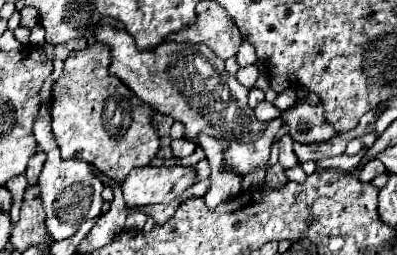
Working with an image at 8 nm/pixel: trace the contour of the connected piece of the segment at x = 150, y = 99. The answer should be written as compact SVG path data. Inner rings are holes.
M112 26L96 28L94 38L112 50L110 74L120 78L144 104L156 112L182 122L186 126L188 140L196 140L198 134L226 140L250 136L250 142L232 142L230 148L224 150L226 162L238 174L248 174L268 162L272 140L276 130L282 128L282 122L278 122L278 118L270 122L258 122L254 118L254 110L248 106L248 88L226 72L224 60L208 50L208 46L168 42L152 50L140 50L128 32L114 30ZM260 130L266 130L266 142L254 142L254 136Z

